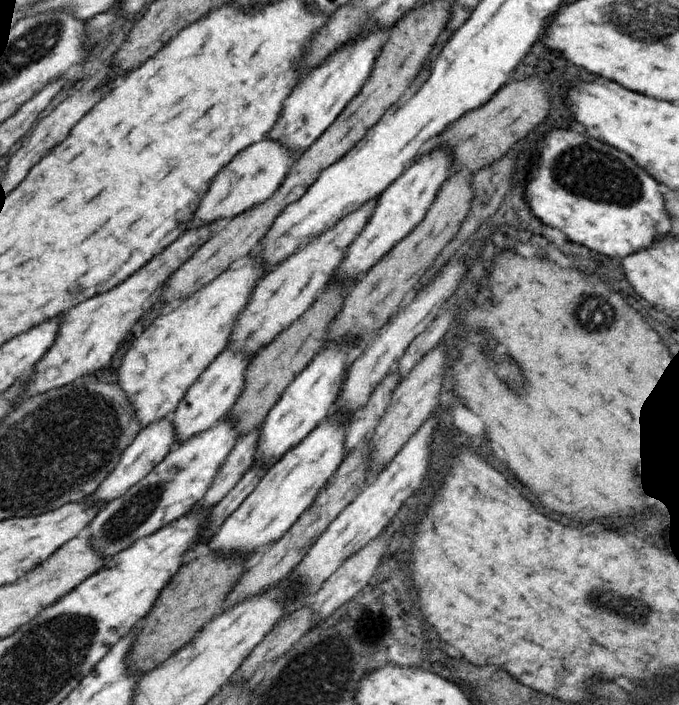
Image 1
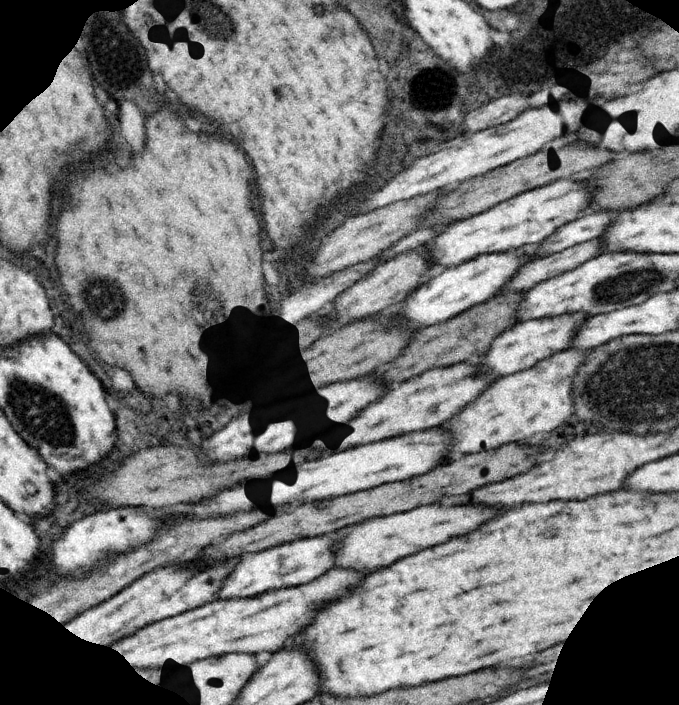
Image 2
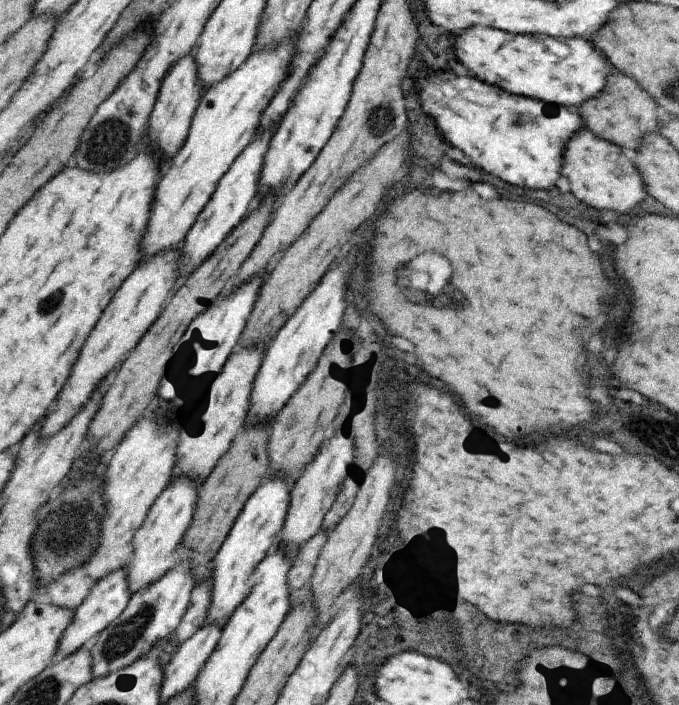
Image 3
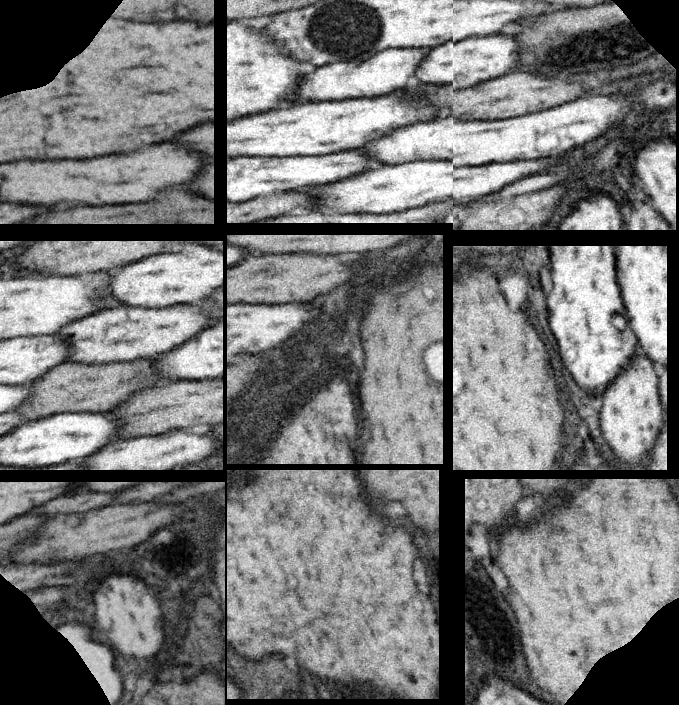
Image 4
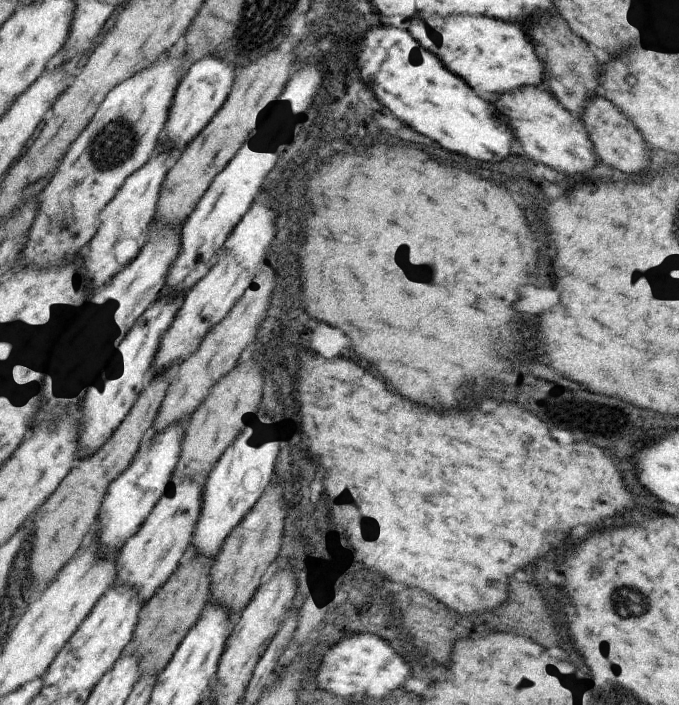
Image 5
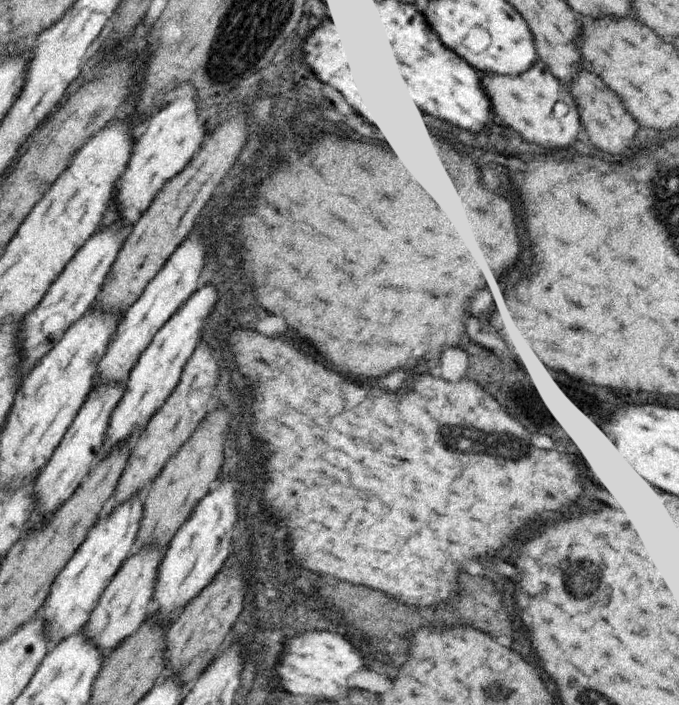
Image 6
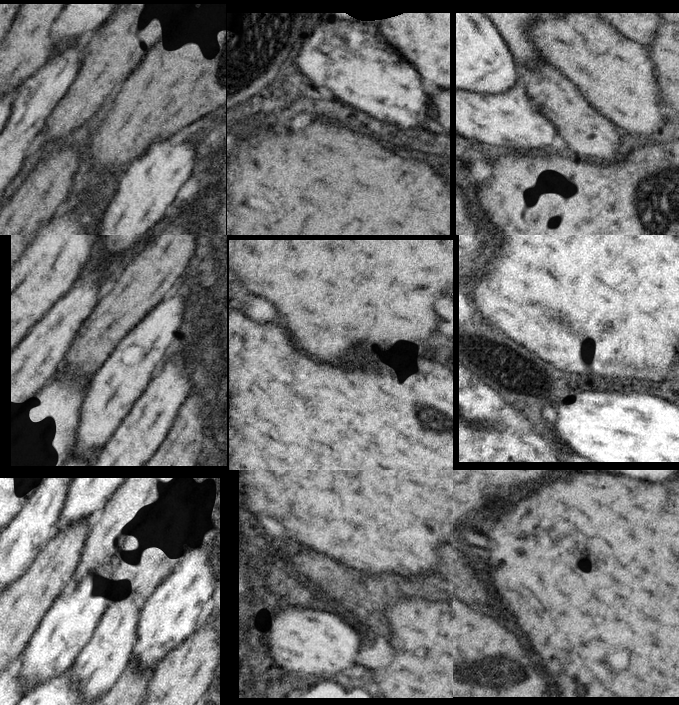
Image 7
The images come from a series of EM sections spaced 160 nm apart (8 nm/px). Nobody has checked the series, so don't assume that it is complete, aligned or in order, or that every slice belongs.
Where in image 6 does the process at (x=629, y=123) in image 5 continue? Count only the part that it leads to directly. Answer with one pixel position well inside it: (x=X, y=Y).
(x=604, y=119)

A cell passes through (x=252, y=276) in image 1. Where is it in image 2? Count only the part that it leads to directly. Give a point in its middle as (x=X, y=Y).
(x=538, y=398)

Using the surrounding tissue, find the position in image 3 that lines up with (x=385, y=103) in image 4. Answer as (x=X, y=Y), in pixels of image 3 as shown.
(x=191, y=162)

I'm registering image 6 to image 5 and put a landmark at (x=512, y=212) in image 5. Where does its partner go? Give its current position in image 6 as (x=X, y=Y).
(x=517, y=209)

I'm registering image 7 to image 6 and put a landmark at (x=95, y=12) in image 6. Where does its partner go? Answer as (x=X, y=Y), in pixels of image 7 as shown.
(x=106, y=9)

